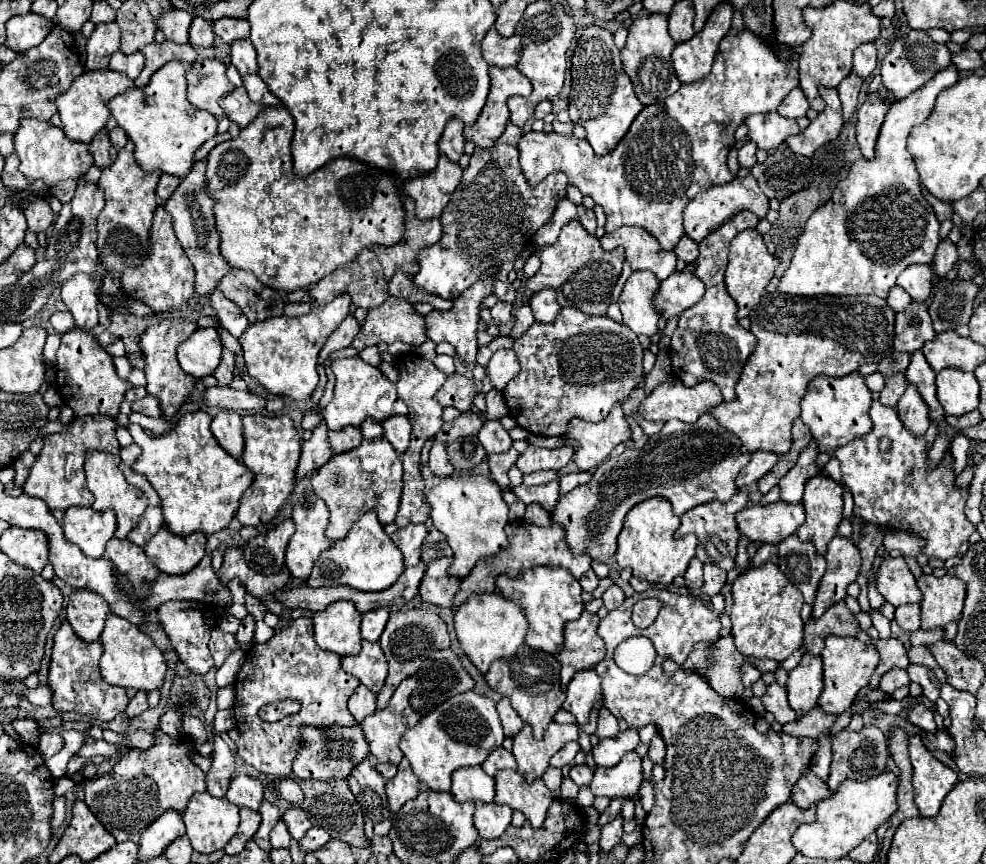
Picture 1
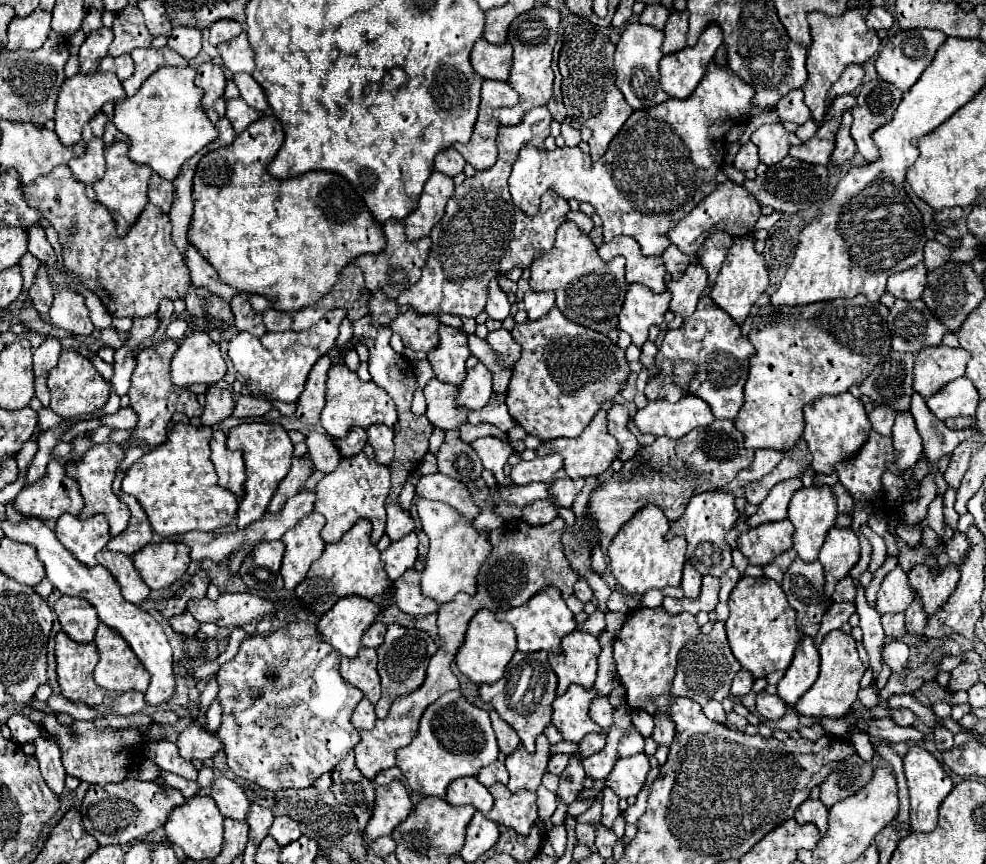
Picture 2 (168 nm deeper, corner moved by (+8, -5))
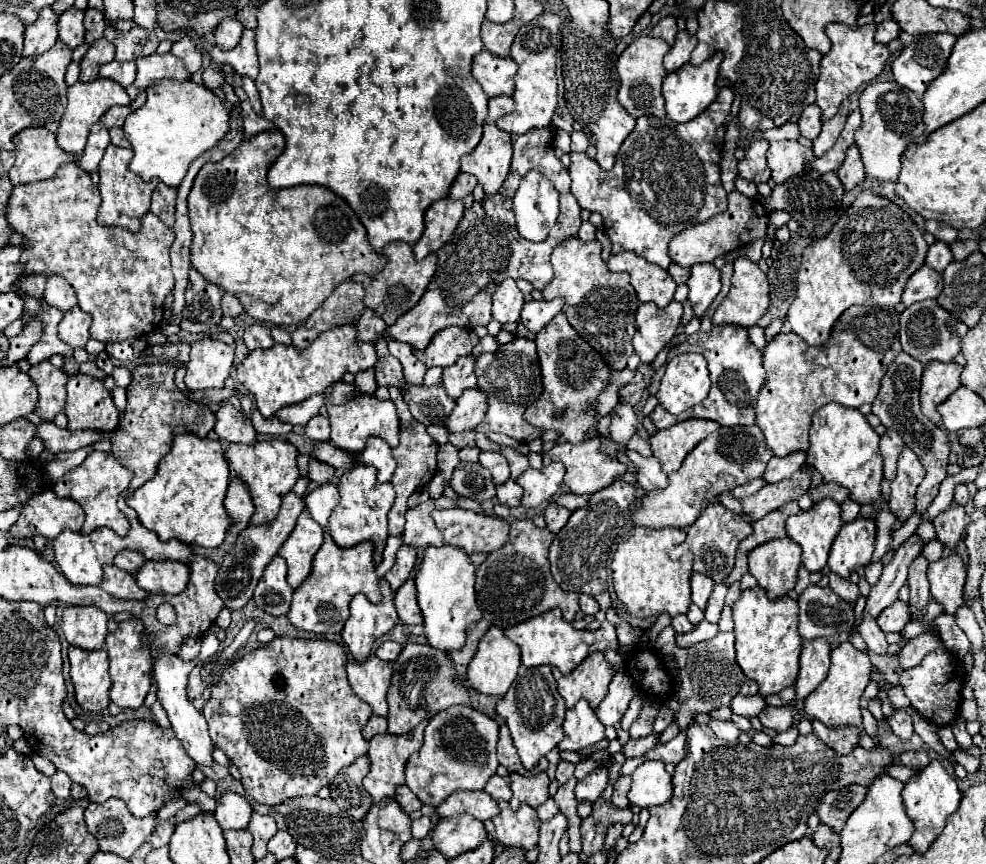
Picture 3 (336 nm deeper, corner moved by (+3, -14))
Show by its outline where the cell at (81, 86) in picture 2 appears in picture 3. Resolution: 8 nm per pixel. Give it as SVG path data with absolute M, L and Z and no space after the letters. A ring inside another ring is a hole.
M96 78L92 82L76 82L74 86L68 88L68 106L66 106L66 112L58 124L58 134L56 134L56 140L60 144L60 148L76 158L82 156L82 150L86 146L86 140L88 140L88 134L90 134L90 126L94 126L94 122L98 122L106 110L110 106L128 106L132 100L128 98L126 90L114 82L114 80L106 80L106 78Z

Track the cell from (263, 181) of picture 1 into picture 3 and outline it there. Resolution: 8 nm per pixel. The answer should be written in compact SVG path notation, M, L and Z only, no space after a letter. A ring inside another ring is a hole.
M268 130L268 132L260 132L256 134L254 138L250 140L244 140L240 144L238 150L234 150L230 156L222 158L220 162L208 162L202 166L202 170L198 172L196 180L194 180L194 186L188 194L188 216L190 216L190 224L192 224L192 244L190 244L190 254L192 254L192 266L208 280L208 282L214 282L216 286L220 286L222 290L238 296L244 304L244 310L246 314L250 314L252 318L258 316L266 322L272 322L276 326L284 326L284 324L300 324L304 322L318 306L322 306L322 302L332 294L332 290L344 282L344 280L350 280L352 274L356 272L366 272L370 276L378 274L386 262L386 256L382 252L376 252L370 242L368 242L368 236L366 236L366 228L362 226L360 218L356 216L356 212L350 208L350 204L340 198L338 194L334 194L332 190L324 188L324 186L296 186L296 188L280 188L280 190L274 190L268 186L268 180L266 180L266 174L270 170L270 166L274 164L276 156L280 156L284 152L284 136L280 130Z

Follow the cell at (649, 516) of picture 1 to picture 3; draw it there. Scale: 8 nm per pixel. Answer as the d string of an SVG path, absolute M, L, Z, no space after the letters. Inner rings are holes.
M632 528L624 536L612 558L614 588L626 610L638 618L658 616L668 612L670 616L684 614L690 606L690 576L692 576L692 554L686 552L680 560L670 560L670 550L684 542L686 532L680 528Z

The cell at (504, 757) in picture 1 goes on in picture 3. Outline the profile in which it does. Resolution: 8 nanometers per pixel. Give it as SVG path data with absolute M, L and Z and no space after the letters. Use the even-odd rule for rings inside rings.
M494 776L494 778L490 778L490 782L486 784L486 788L484 788L492 798L496 798L496 800L510 800L512 798L512 790L510 790L510 780L508 778L502 778L502 776Z

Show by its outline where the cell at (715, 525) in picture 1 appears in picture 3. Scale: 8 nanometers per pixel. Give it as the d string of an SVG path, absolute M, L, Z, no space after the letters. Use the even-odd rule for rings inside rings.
M708 504L706 510L686 532L686 544L694 554L694 572L702 572L714 582L724 582L734 566L734 552L746 536L752 534L752 526L738 514L730 512L722 504Z

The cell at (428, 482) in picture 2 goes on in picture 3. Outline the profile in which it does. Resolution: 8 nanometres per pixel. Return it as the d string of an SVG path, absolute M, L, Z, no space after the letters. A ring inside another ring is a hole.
M428 498L426 502L406 512L404 544L426 548L426 546L436 546L438 542L442 542L442 534L438 534L434 526L434 518L432 518L434 508L436 508L434 498Z

